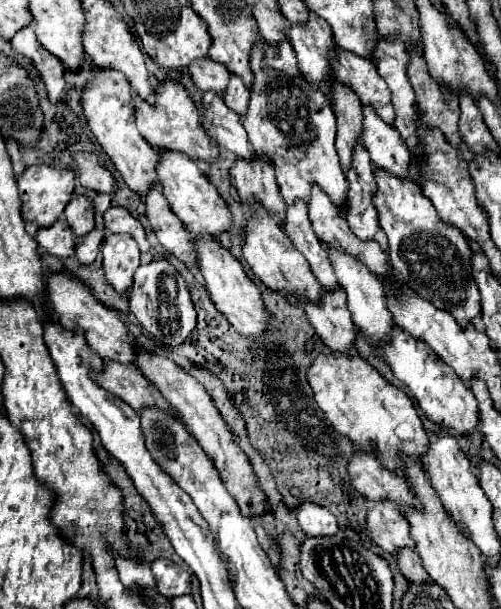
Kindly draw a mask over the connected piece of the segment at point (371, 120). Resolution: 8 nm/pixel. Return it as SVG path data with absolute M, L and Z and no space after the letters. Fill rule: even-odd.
M363 107L363 117L363 145L373 159L373 167L401 179L411 179L409 165L413 157L395 127L383 123L371 107Z

